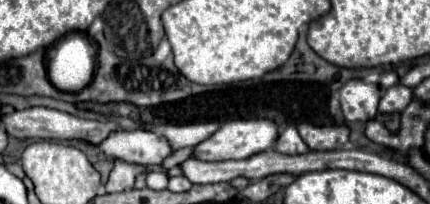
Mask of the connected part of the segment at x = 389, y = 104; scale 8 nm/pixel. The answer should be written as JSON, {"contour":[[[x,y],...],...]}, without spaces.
{"contour":[[[394,85],[394,87],[390,87],[390,89],[384,93],[384,97],[380,99],[378,113],[380,113],[380,115],[398,113],[398,111],[402,111],[410,101],[412,101],[412,89],[410,89],[410,87],[404,87],[404,85]]]}

